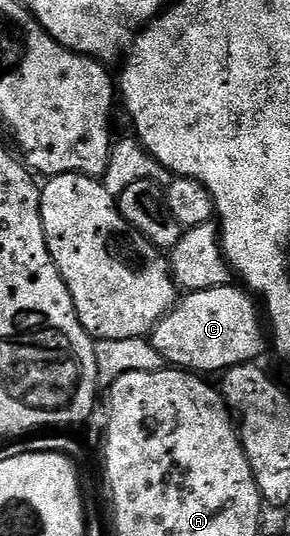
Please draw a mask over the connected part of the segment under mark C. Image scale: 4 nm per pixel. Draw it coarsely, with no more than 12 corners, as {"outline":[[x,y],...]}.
{"outline":[[249,291],[186,292],[148,337],[167,365],[221,374],[259,359]]}

